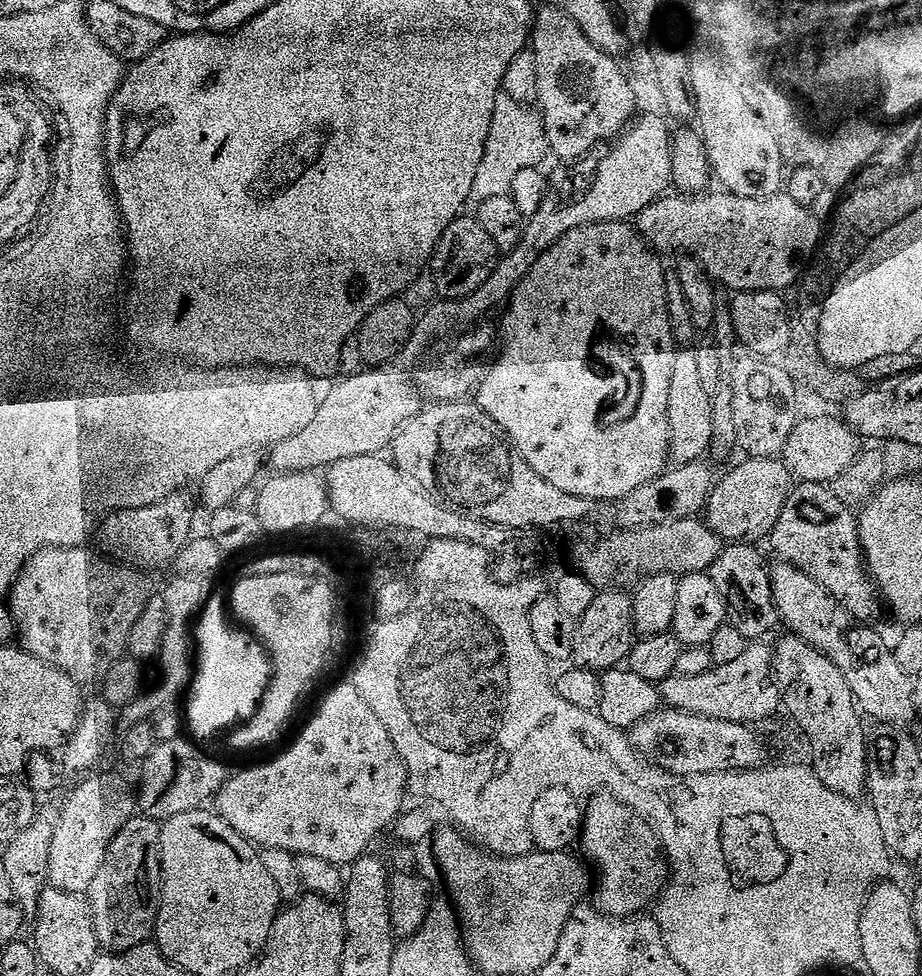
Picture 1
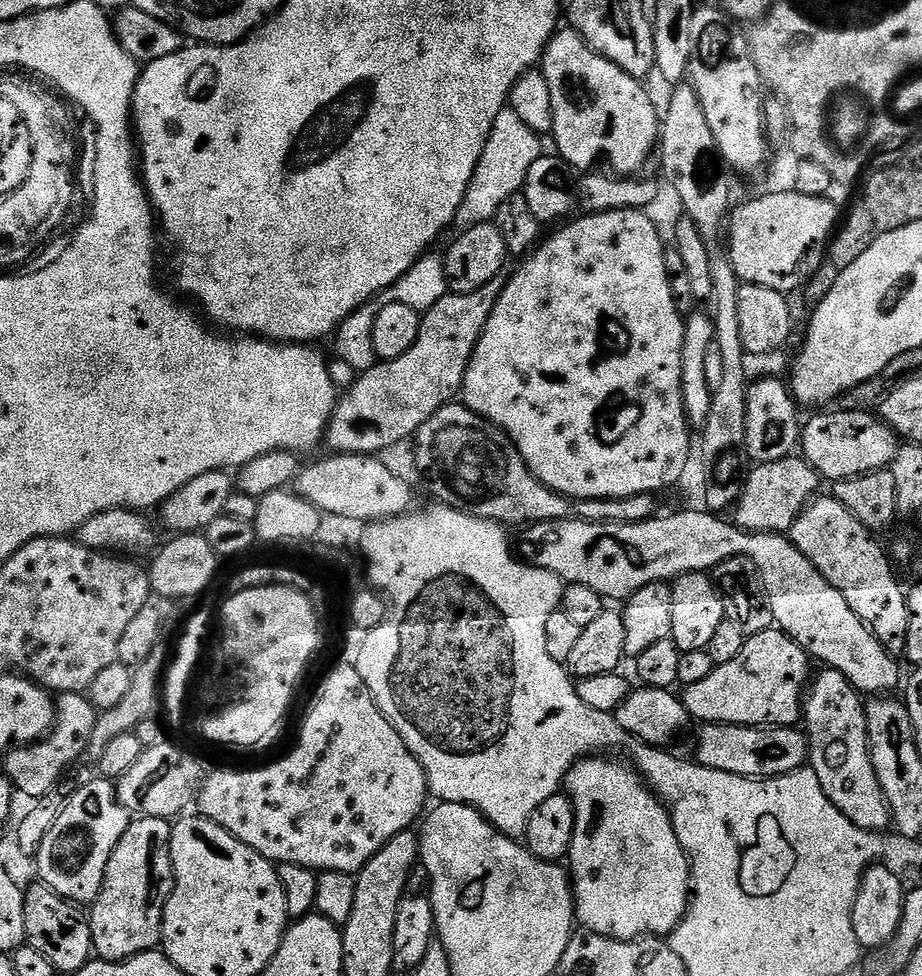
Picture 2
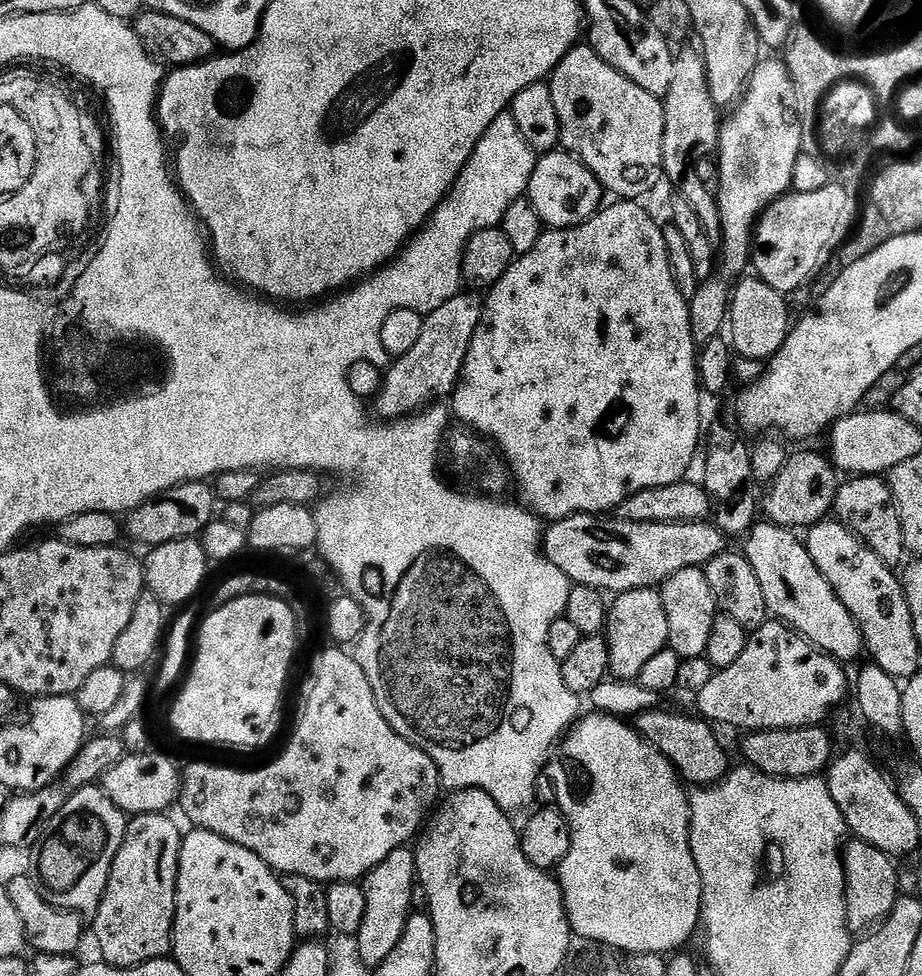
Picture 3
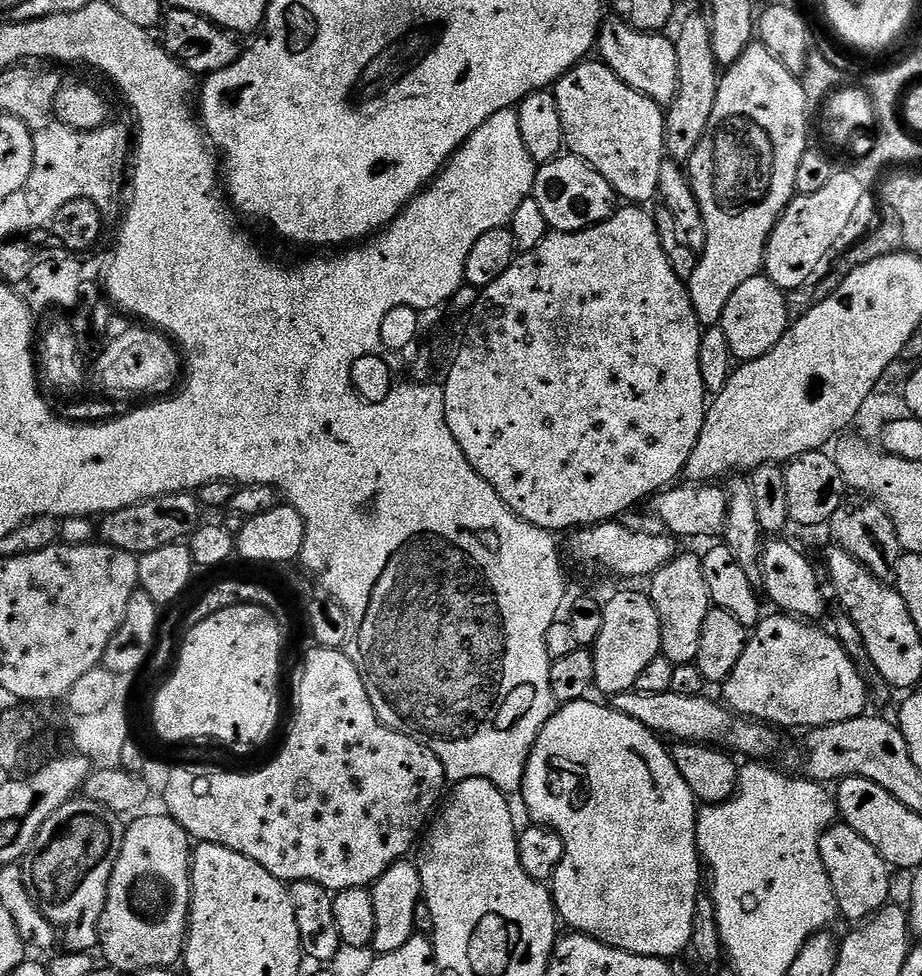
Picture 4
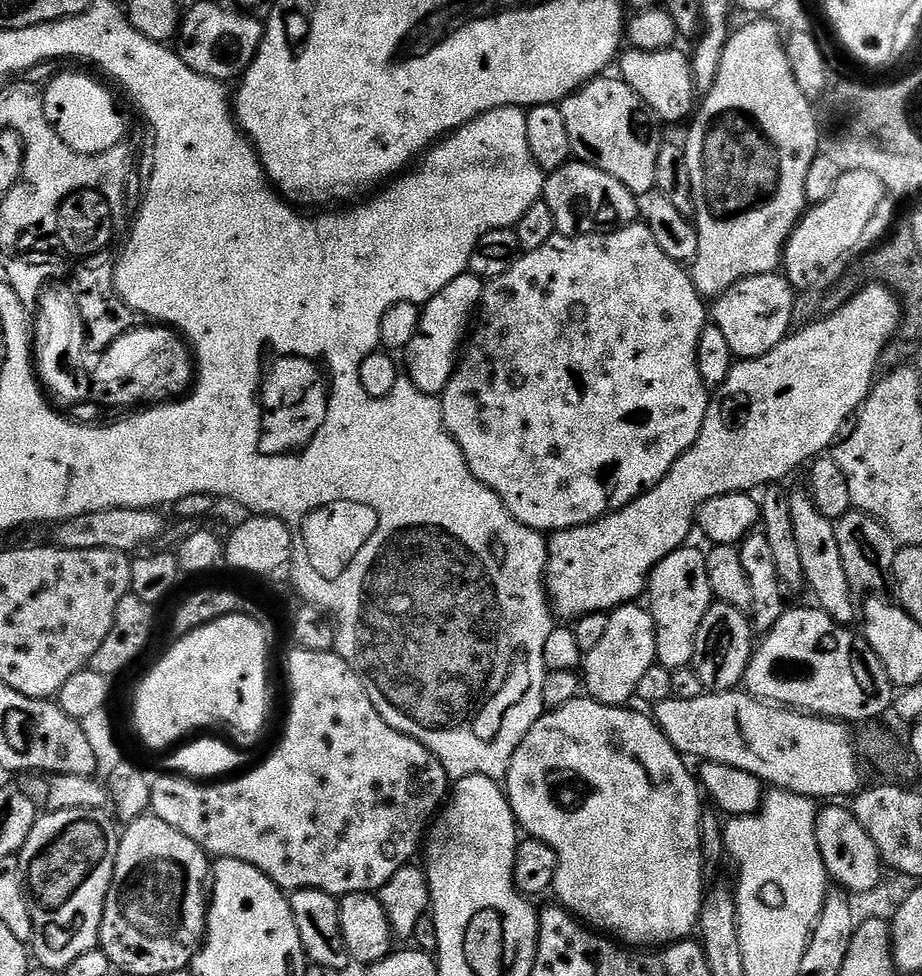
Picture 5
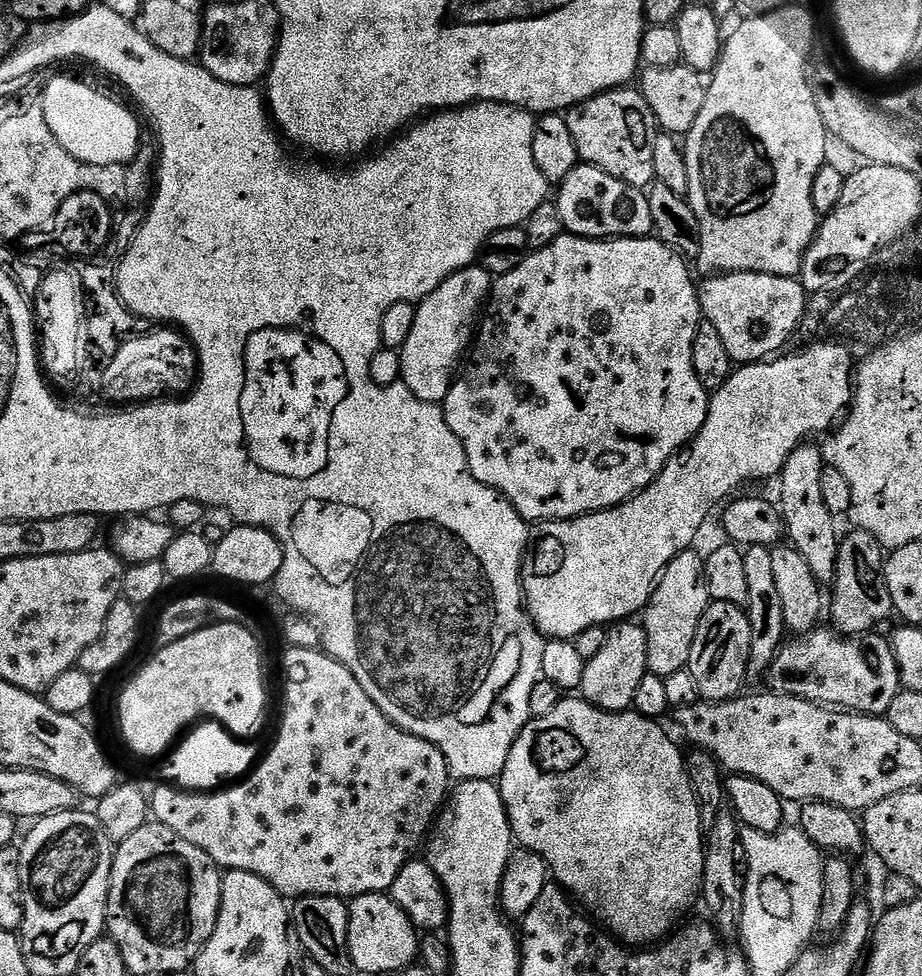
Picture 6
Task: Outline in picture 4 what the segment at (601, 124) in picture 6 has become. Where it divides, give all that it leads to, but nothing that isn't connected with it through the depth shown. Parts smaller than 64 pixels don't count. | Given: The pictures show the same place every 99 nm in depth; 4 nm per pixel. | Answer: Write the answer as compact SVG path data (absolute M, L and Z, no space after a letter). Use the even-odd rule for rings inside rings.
M592 63L577 64L554 85L567 151L602 174L617 197L625 196L628 202L655 201L660 190L658 174L666 158L665 109L626 86L607 64Z

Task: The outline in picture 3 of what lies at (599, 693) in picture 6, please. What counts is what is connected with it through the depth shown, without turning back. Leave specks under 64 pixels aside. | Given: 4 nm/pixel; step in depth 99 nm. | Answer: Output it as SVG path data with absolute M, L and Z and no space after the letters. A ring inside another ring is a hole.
M656 588L619 593L611 601L606 625L610 650L609 673L617 680L639 681L646 661L668 647L669 634L670 622L666 622L666 606L662 606L662 598Z

